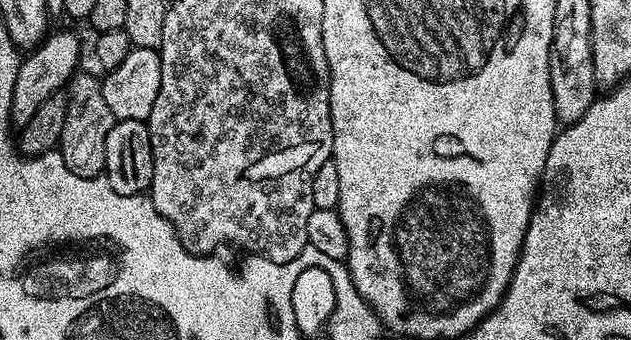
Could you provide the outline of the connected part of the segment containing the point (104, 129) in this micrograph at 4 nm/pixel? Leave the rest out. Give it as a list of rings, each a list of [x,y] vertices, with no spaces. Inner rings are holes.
[[[75,72],[68,86],[68,119],[64,123],[60,152],[64,163],[76,175],[100,177],[106,168],[108,131],[112,131],[116,118],[112,111],[108,111],[108,103],[104,103],[101,80],[90,73],[82,72]]]

